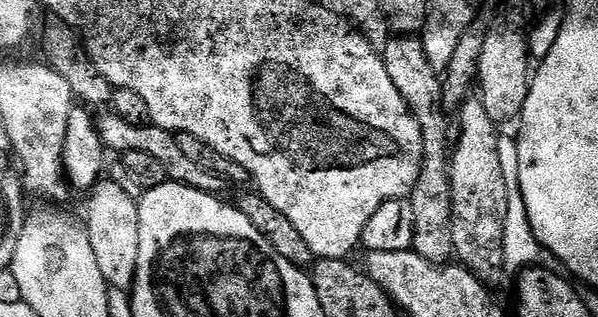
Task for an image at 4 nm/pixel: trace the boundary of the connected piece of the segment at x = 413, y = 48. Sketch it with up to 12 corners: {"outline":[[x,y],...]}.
{"outline":[[418,36],[381,47],[396,92],[416,116],[424,156],[412,247],[454,258],[452,124],[439,71]]}

